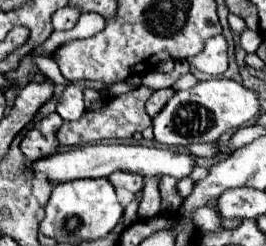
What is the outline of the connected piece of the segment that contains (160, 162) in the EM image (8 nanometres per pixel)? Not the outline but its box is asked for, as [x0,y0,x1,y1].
[27,144,195,184]

